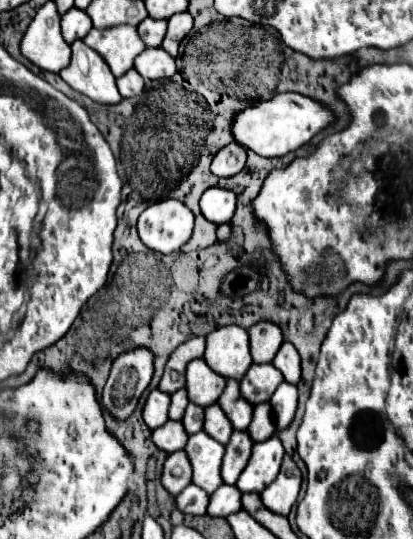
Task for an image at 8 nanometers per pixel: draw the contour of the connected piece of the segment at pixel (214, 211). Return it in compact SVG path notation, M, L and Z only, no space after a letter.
M208 188L200 196L200 210L206 220L214 224L224 224L234 216L236 194L226 188Z

